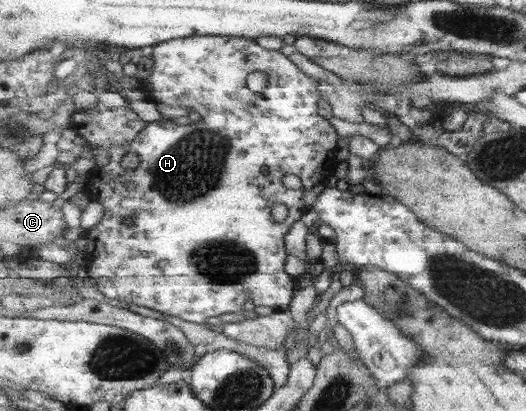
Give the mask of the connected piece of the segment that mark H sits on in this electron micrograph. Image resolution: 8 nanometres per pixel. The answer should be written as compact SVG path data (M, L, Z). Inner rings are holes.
M190 36L184 39L175 39L155 45L152 52L154 69L150 76L141 83L141 90L147 93L151 101L163 103L165 105L185 105L193 106L199 110L201 115L200 122L192 123L191 126L177 126L170 120L161 119L160 122L148 123L148 128L140 133L131 144L126 146L115 146L109 155L111 162L105 166L95 165L89 172L83 190L90 201L100 202L104 206L104 218L97 226L84 232L87 240L86 250L87 259L84 265L90 277L94 279L98 290L107 298L115 298L123 303L134 303L139 306L157 310L162 314L169 316L177 316L195 324L206 324L207 318L213 316L221 316L221 314L229 314L229 312L240 312L251 305L269 306L274 311L291 310L291 301L295 291L301 286L302 282L299 278L291 276L286 270L286 260L288 250L286 249L285 236L289 234L289 230L293 228L293 224L299 221L305 214L305 192L313 190L313 186L319 184L319 174L321 180L329 178L335 174L335 156L344 153L344 145L341 143L339 133L335 130L335 126L327 121L321 113L319 113L320 82L308 76L298 64L295 64L289 56L281 52L280 49L267 49L260 46L255 39L249 37L232 37L232 36ZM259 70L271 74L269 86L257 94L248 86L248 77L251 72ZM133 152L141 160L138 167L127 169L121 166L121 158L125 154ZM263 168L269 168L268 174L263 174ZM285 174L297 175L301 182L300 189L287 188L283 184L283 176ZM282 203L287 207L288 216L283 222L275 222L271 208L273 204ZM132 219L133 225L127 226L125 222Z

